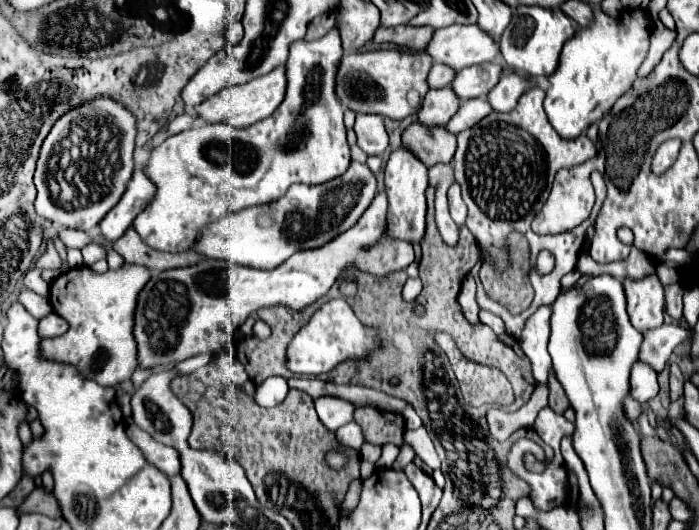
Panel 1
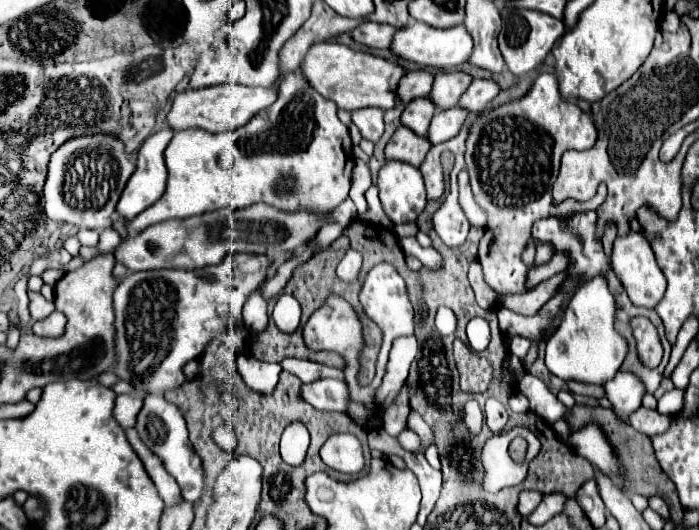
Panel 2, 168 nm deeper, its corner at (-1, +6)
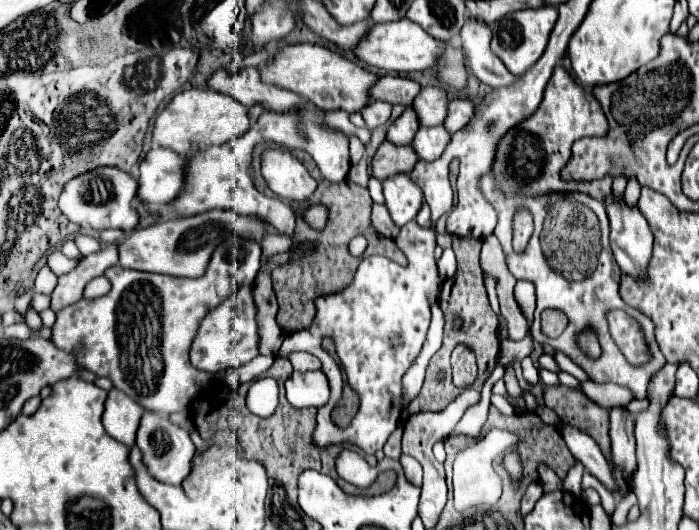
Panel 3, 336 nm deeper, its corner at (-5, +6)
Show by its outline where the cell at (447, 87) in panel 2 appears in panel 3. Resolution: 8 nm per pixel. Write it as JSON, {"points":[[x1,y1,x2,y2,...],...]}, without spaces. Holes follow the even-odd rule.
{"points":[[427,86,419,92,413,106,421,120,421,126,437,126,447,118,449,94,439,86]]}

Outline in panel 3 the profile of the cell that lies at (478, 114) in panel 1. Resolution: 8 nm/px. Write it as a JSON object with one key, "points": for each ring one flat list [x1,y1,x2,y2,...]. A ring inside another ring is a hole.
{"points":[[443,124,441,126,431,126,431,128,425,126,417,132,411,146,419,154,419,158,431,162,431,160,437,160,443,154,447,144,451,142,451,136,453,134]]}

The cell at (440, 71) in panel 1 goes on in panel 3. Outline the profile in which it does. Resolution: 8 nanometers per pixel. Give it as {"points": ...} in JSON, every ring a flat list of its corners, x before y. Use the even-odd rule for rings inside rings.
{"points":[[383,76,371,88,371,100,385,100,389,104,413,106,413,100,419,92,421,92,421,86,409,78]]}

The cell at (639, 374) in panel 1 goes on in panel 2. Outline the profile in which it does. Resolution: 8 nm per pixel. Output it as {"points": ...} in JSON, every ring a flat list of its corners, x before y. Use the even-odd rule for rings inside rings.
{"points":[[617,372,611,380,607,380,607,384,603,384,603,390,621,422,629,422,629,416,641,406,641,398,645,394,639,378,629,372]]}

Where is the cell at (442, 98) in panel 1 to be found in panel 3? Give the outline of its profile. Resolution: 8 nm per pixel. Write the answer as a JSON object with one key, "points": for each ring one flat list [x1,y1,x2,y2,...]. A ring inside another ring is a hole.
{"points":[[405,108,405,112,395,120,395,124,387,130,387,140,393,144,411,144,419,130,419,118,413,108]]}

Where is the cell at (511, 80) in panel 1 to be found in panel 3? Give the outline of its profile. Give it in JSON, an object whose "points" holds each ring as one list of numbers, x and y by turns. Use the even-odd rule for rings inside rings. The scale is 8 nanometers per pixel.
{"points":[[465,96,465,98,453,98,449,102,449,114,447,114,447,122,445,128,449,128,449,132,457,132,461,130,475,114,475,100]]}

